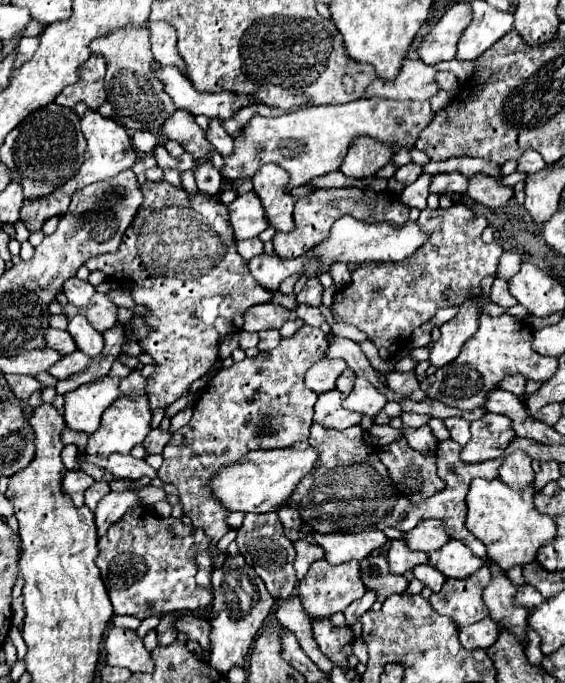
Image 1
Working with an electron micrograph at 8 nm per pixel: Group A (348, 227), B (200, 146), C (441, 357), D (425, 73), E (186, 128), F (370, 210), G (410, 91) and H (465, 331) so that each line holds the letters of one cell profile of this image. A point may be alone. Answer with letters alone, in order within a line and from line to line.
A
B E
C H
D G
F

